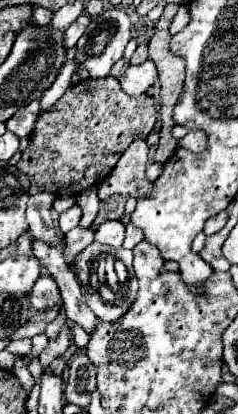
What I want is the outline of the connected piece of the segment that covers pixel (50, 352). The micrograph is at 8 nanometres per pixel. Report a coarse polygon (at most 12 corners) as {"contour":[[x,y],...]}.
{"contour":[[62,327],[58,339],[50,341],[40,353],[40,365],[46,369],[70,345],[70,327]]}

